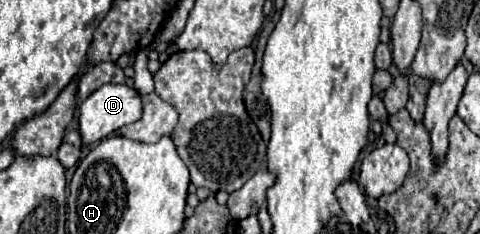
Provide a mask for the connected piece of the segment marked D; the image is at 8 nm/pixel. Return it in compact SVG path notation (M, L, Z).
M103 84L79 106L79 136L83 144L95 144L125 124L141 118L141 98L135 88L125 84Z

